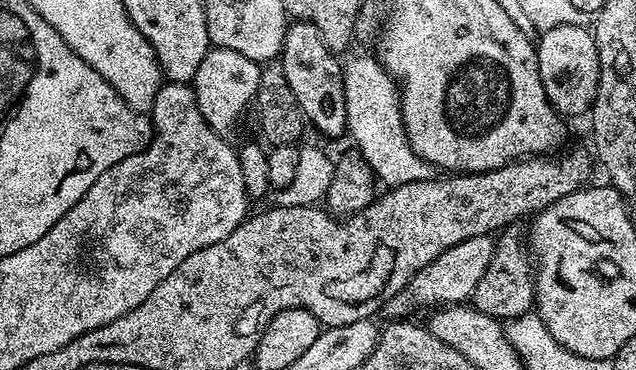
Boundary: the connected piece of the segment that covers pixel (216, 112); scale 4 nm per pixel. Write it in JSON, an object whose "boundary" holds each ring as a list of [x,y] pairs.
{"boundary":[[[213,47],[207,53],[207,57],[203,57],[203,65],[197,71],[197,75],[193,78],[191,84],[193,96],[197,98],[197,108],[205,123],[209,128],[218,133],[226,133],[237,123],[237,118],[245,111],[245,106],[250,106],[251,100],[257,94],[257,86],[259,85],[259,77],[261,76],[261,67],[255,61],[251,61],[247,57],[243,57],[243,53],[235,53],[226,47]]]}

